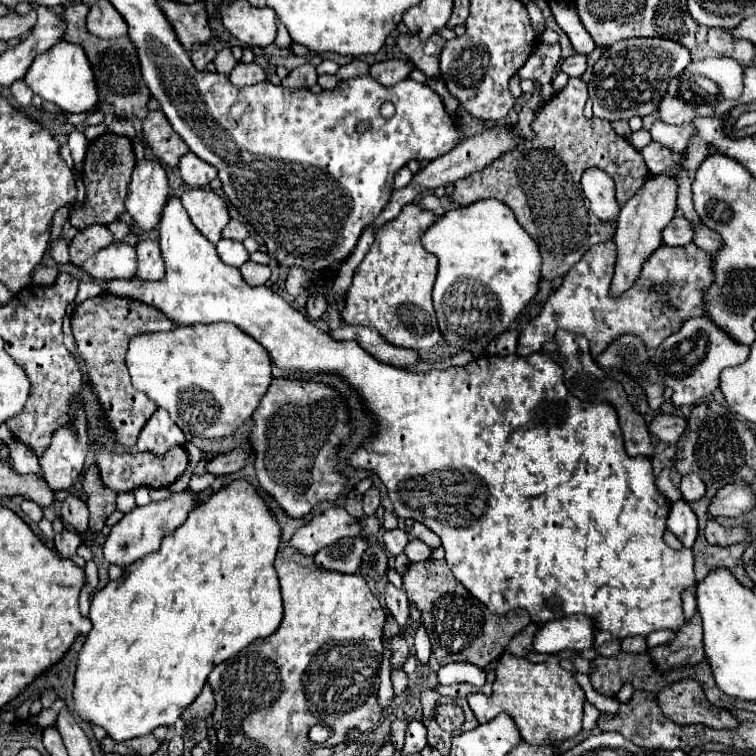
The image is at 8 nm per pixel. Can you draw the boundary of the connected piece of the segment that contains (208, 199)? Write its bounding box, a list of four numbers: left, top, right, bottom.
[181,187,229,243]

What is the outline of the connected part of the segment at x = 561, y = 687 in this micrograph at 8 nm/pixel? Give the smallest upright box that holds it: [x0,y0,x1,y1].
[467,653,585,745]

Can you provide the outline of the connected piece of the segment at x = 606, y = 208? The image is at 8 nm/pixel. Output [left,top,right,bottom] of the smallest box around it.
[581,169,619,219]

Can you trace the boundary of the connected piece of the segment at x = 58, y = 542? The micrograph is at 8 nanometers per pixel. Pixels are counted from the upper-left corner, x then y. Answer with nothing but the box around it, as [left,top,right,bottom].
[55,529,83,559]

